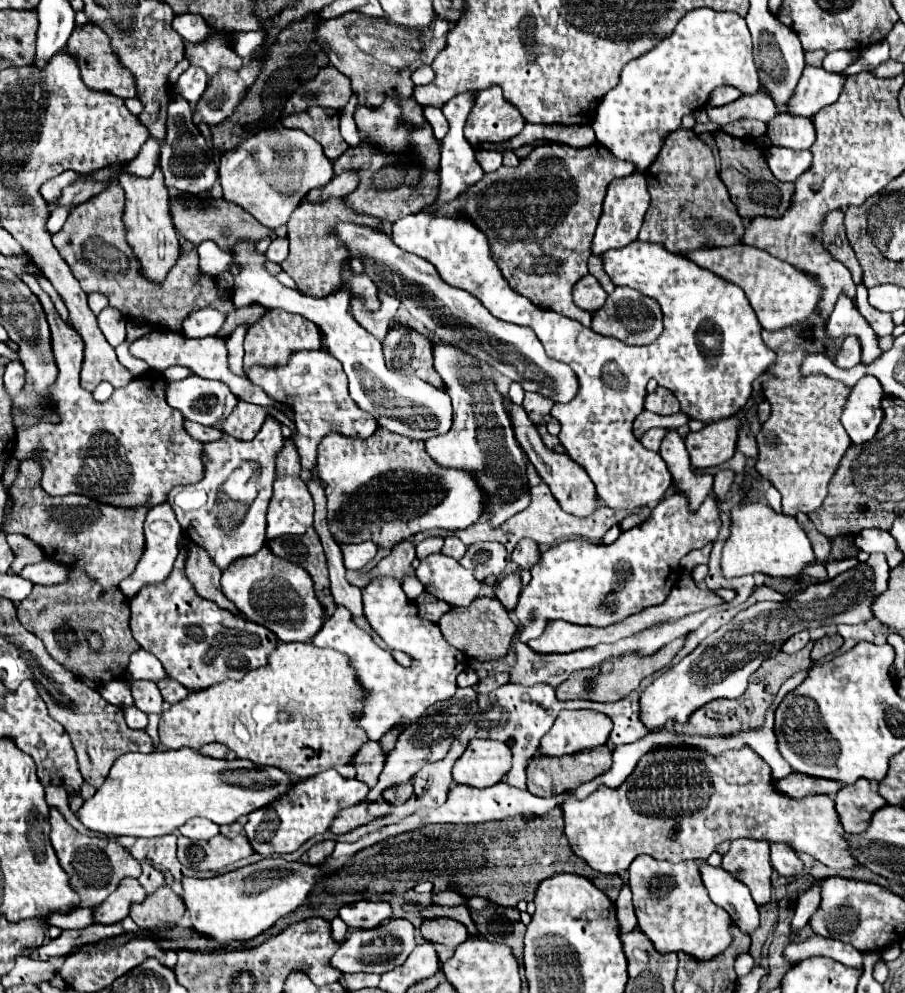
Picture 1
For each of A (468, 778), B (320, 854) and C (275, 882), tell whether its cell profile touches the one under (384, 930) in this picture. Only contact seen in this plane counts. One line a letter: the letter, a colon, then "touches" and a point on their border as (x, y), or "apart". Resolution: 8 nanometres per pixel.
A: apart
B: apart
C: apart

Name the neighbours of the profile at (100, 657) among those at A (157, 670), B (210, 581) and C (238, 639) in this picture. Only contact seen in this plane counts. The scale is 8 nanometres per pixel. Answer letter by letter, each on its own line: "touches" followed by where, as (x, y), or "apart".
A: touches (129, 660)
B: apart
C: touches (129, 627)

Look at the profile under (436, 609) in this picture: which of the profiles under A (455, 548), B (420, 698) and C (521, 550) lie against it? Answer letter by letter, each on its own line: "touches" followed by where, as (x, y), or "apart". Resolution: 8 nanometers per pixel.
A: apart
B: touches (420, 617)
C: apart

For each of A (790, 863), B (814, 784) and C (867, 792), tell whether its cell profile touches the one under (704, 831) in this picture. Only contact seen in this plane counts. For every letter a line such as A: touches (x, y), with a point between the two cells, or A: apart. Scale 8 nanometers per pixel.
A: touches (788, 844)
B: touches (793, 796)
C: touches (838, 816)

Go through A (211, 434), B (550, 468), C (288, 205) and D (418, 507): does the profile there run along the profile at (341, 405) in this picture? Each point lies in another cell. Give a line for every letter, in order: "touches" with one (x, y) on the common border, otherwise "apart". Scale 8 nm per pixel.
A: apart
B: apart
C: apart
D: touches (344, 436)

